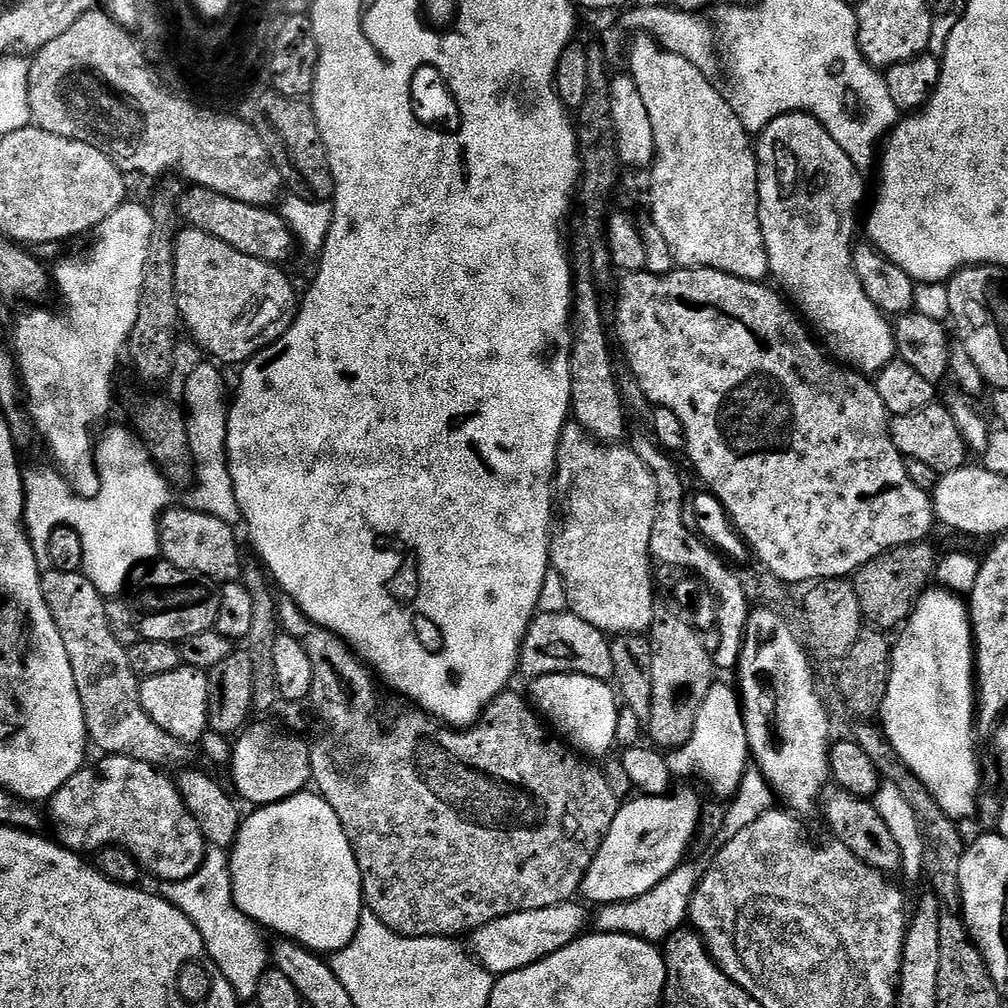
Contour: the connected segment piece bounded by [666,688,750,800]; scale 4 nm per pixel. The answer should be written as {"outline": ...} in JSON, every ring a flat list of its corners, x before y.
{"outline":[[714,688,708,694,707,702,700,708,694,720,691,736,687,743,673,749,667,756,667,766,671,775,688,774,691,770,701,778,724,800,731,799,748,770,750,753,742,704,735,691,722,692]]}

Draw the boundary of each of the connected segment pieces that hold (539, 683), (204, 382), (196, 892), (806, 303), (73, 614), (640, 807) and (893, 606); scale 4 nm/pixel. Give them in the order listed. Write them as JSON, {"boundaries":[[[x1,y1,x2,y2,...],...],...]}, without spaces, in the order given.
{"boundaries":[[[553,672,551,676,535,677,531,684,530,700,535,711,551,725,555,735,569,749,588,758,613,751,620,708,611,683,585,676,569,676,567,672]],[[215,363,200,364,188,376,184,384,184,396,188,399,188,412,186,408,186,423,188,426,188,446,192,451,194,461,194,487,191,489,191,507,197,512,205,512,222,522,236,526,241,523,240,507,238,500,234,498,234,486,228,473,228,457,226,455,226,438,228,437,228,409,229,401,224,400,224,376,221,369]],[[205,855,202,866,190,878,185,880,169,880,161,883,159,895,170,901,202,934,202,942,206,942,206,950,212,961,222,970,226,982,234,990,237,1000,252,1002,256,998,256,987,262,974,270,964,270,948,264,945,265,933,246,915,236,908,232,901,232,878,226,871,226,860,223,855,212,857]],[[788,112,785,116,774,117,759,133,754,147,760,225,771,279,777,280,775,283,787,293,790,300,792,295,791,303,798,309,799,315,813,329,816,327,820,331,819,339,841,365,861,374,882,371,889,362,897,359,896,335,889,317,874,306,870,298,866,298,866,290,862,290,862,282,858,282,858,274,854,274,852,265,852,231,856,228,856,211,864,200,861,169,856,168,845,150,834,142,834,138,830,138,822,122,807,112]],[[59,570,45,571,40,589,44,591,44,601,52,621,58,626,58,634,66,646,66,654,74,670,74,686,82,702,89,741,93,745,96,743,101,753,134,758,161,770,169,770,175,764,187,765,193,749,166,734,166,730,162,730,162,726,158,726,158,722,154,722,140,704,138,677,127,662,127,647,120,645,119,638,112,633,112,624,104,609,106,600,100,591,83,571]],[[692,792,671,796,640,794,629,804,621,803,594,862,580,883,580,892,589,905,636,900,654,890,672,871,685,863,688,843,700,824,700,800]],[[931,543,904,544,901,548,891,548,878,558,866,562,854,573,851,581,857,592,858,605,863,619,873,629,899,629,907,621,908,615,916,606,916,600,933,583,938,553,931,548]]]}

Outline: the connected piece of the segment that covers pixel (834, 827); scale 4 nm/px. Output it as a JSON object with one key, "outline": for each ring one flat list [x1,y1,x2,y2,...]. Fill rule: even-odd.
{"outline":[[829,787,822,796,822,808,824,804,824,820,828,823,831,839,836,840,854,858,858,858,866,866,878,870,882,874,899,873,903,869,902,850,898,850,898,842,886,826,886,818,882,818,879,807,871,799,863,796,855,796,849,792,843,792,841,788]]}

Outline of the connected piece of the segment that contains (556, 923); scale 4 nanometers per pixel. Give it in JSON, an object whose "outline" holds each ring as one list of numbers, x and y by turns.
{"outline":[[576,903,546,906,542,910,522,910,518,914,506,914,494,922,483,924,471,933,471,955,496,978,537,964,539,960,570,946,585,935,587,928,584,927,588,924,588,916,584,913,585,905]]}

